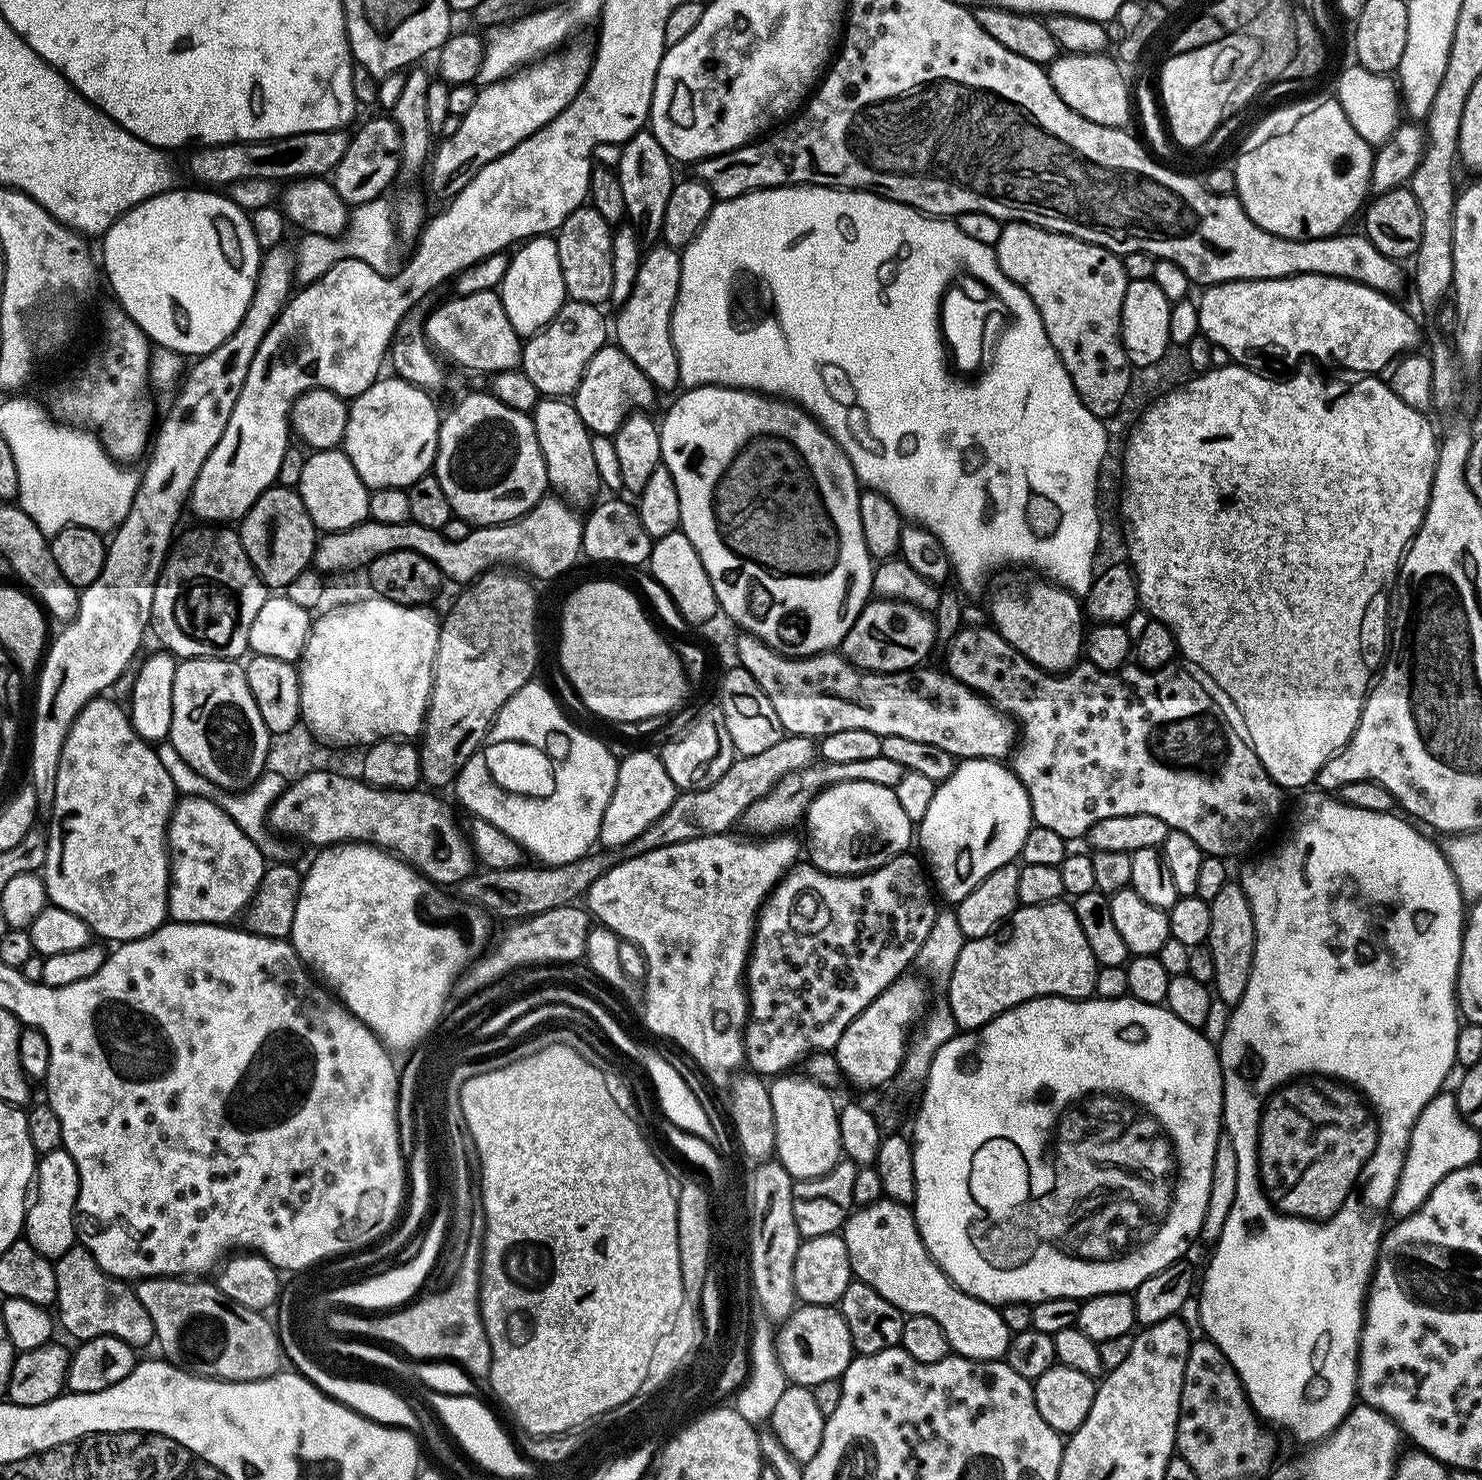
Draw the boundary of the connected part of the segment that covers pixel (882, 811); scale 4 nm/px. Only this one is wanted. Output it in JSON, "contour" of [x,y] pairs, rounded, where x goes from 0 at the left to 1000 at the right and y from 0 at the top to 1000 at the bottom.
{"contour":[[[574,527],[556,532],[545,543],[545,557],[544,578],[548,580],[546,581],[547,586],[553,589],[559,589],[561,592],[579,592],[581,589],[588,589],[594,586],[599,581],[612,576],[613,570],[617,568],[617,555],[611,553],[609,544],[606,543],[604,532],[592,531],[592,528]]]}

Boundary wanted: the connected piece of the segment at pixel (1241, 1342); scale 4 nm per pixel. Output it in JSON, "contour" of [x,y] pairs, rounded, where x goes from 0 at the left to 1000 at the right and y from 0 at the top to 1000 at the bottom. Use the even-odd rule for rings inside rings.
{"contour":[[[883,534],[879,536],[877,544],[874,546],[874,552],[872,554],[872,560],[869,562],[866,570],[862,572],[859,576],[854,577],[851,581],[842,584],[837,589],[835,597],[837,601],[841,604],[843,609],[843,615],[846,620],[846,628],[848,629],[848,641],[845,645],[845,657],[843,664],[841,664],[841,672],[831,682],[829,687],[829,695],[826,701],[822,704],[822,713],[823,715],[823,722],[826,729],[826,755],[825,757],[825,764],[831,770],[833,780],[835,780],[835,807],[833,807],[833,815],[830,818],[830,823],[827,823],[827,828],[825,831],[823,838],[820,839],[818,846],[818,852],[812,859],[808,868],[808,876],[810,873],[810,895],[812,897],[812,902],[821,908],[827,915],[829,920],[833,923],[835,931],[842,943],[842,947],[851,960],[856,963],[862,962],[864,965],[880,965],[877,970],[884,974],[890,974],[897,970],[899,966],[908,958],[908,955],[912,952],[916,946],[916,923],[918,922],[918,899],[920,895],[920,882],[923,878],[923,869],[926,867],[926,860],[928,859],[928,848],[931,846],[931,836],[935,832],[935,827],[930,824],[936,820],[938,815],[938,809],[941,807],[941,801],[943,800],[943,793],[946,792],[946,785],[949,782],[949,777],[951,772],[951,766],[954,764],[954,758],[957,753],[965,745],[965,742],[973,737],[975,734],[974,729],[979,726],[980,722],[983,721],[982,705],[984,704],[984,696],[987,691],[987,687],[982,680],[982,659],[984,658],[984,650],[987,645],[987,634],[988,633],[988,622],[989,621],[989,609],[985,603],[984,596],[981,593],[981,588],[978,588],[977,580],[975,580],[974,574],[968,570],[964,565],[957,562],[959,560],[955,556],[951,555],[947,551],[942,551],[939,549],[928,549],[927,547],[916,547],[910,543],[906,543],[903,539],[899,541],[895,534]],[[881,788],[885,788],[885,797],[872,797],[872,793],[881,792]]]}

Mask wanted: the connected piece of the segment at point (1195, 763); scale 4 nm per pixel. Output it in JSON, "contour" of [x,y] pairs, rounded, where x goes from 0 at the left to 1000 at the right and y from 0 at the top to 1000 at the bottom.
{"contour":[[[650,423],[644,428],[642,432],[639,433],[638,453],[644,459],[659,468],[661,470],[665,470],[675,481],[682,484],[687,490],[687,499],[682,509],[682,518],[684,523],[690,528],[695,539],[696,553],[701,559],[711,561],[711,564],[714,564],[719,569],[724,569],[723,568],[727,567],[728,565],[729,567],[733,566],[734,561],[741,555],[744,555],[744,553],[754,553],[758,549],[779,550],[779,553],[784,553],[784,555],[787,555],[789,559],[794,559],[798,561],[798,564],[803,564],[803,566],[806,566],[806,569],[808,569],[810,574],[814,578],[827,580],[837,578],[839,576],[843,575],[858,561],[858,556],[864,551],[864,545],[866,543],[867,536],[864,530],[860,530],[857,526],[856,521],[849,517],[842,505],[839,505],[836,498],[827,489],[823,480],[821,480],[821,477],[810,466],[810,463],[804,459],[804,457],[800,457],[799,454],[791,453],[789,448],[785,451],[777,453],[769,450],[759,450],[755,454],[745,454],[741,450],[729,447],[717,455],[707,454],[692,445],[686,438],[682,436],[682,434],[679,434],[679,431],[676,431],[671,424],[666,424]]]}

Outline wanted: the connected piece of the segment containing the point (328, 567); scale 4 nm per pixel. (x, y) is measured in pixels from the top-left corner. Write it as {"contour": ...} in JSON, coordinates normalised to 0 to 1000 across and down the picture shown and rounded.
{"contour":[[[368,334],[355,348],[341,354],[319,356],[314,364],[309,366],[302,365],[296,357],[282,355],[277,353],[258,354],[249,350],[230,359],[219,359],[213,366],[212,381],[219,388],[226,388],[239,384],[248,384],[253,378],[258,377],[258,374],[279,373],[293,380],[300,393],[306,392],[310,396],[315,396],[327,387],[338,382],[353,385],[357,390],[372,392],[385,386],[389,378],[392,378],[394,355],[393,349],[389,346],[391,345],[377,334]]]}

